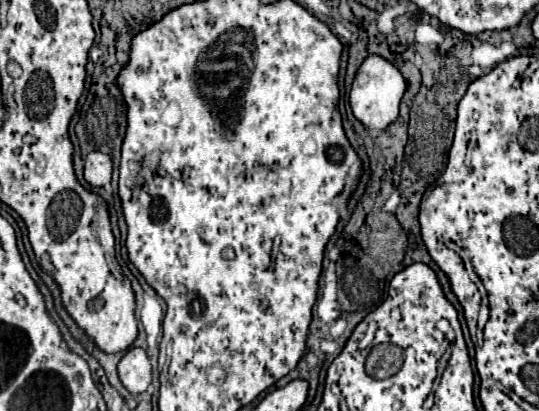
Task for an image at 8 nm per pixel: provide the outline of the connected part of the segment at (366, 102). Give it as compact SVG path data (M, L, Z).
M370 55L360 65L360 69L354 77L354 83L352 83L352 91L350 91L352 113L368 129L386 129L398 117L398 109L400 109L404 91L406 91L406 81L404 81L402 73L390 61L384 61L384 57Z

